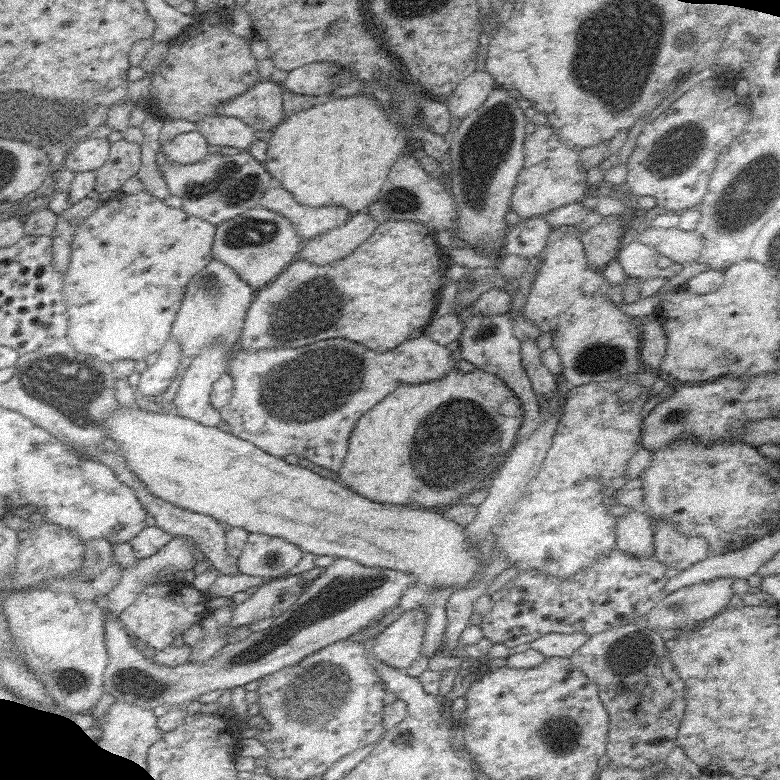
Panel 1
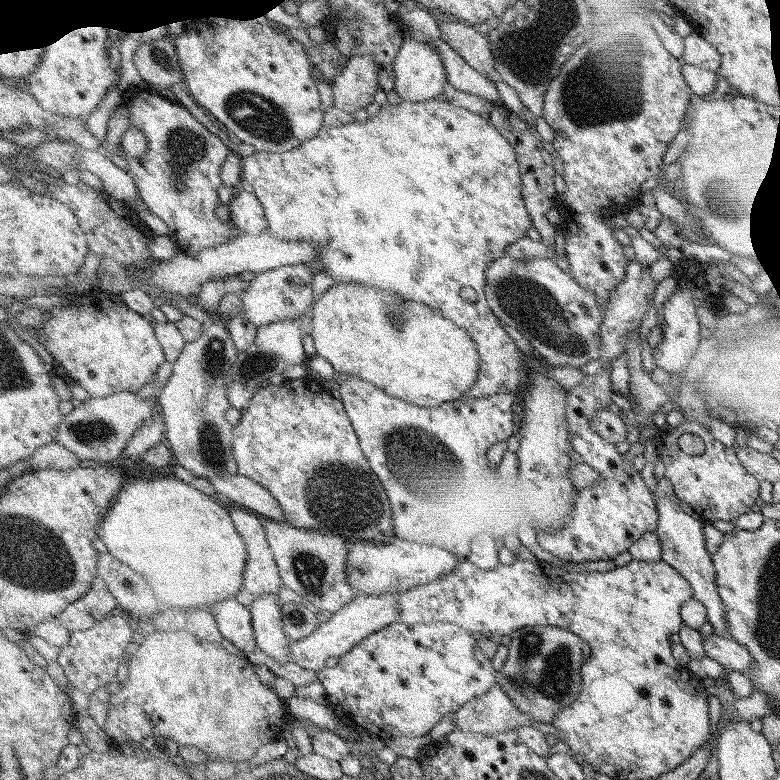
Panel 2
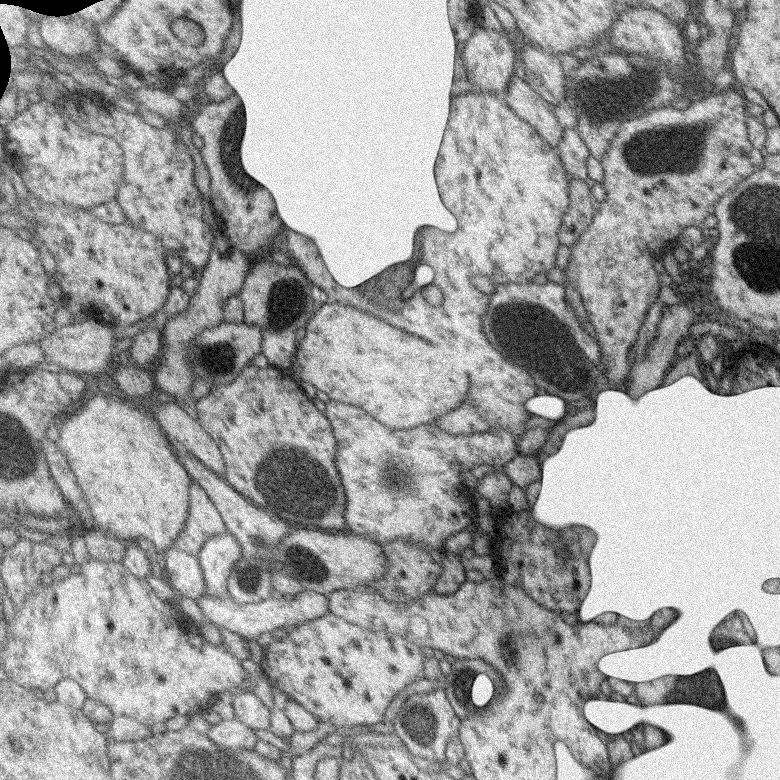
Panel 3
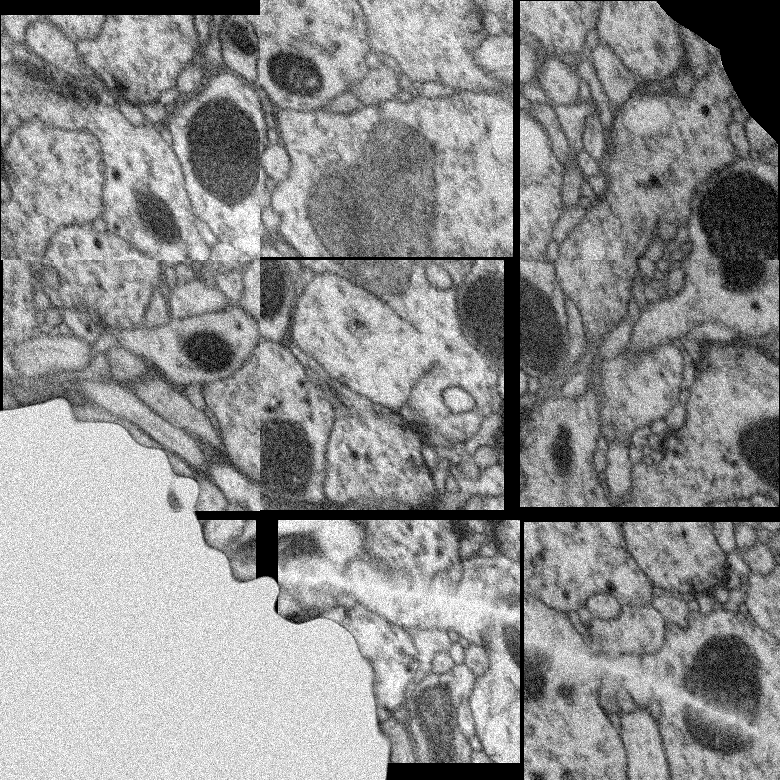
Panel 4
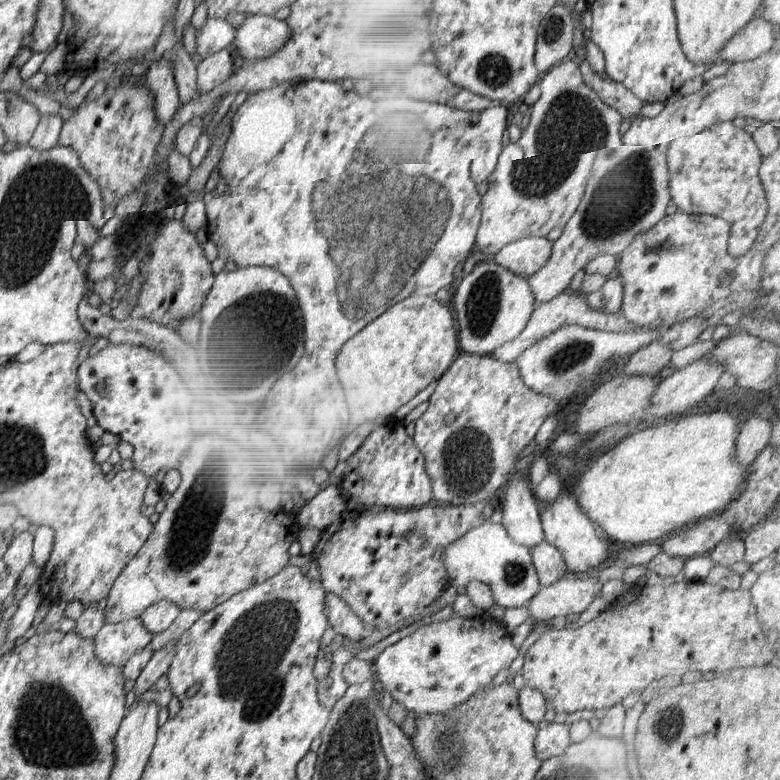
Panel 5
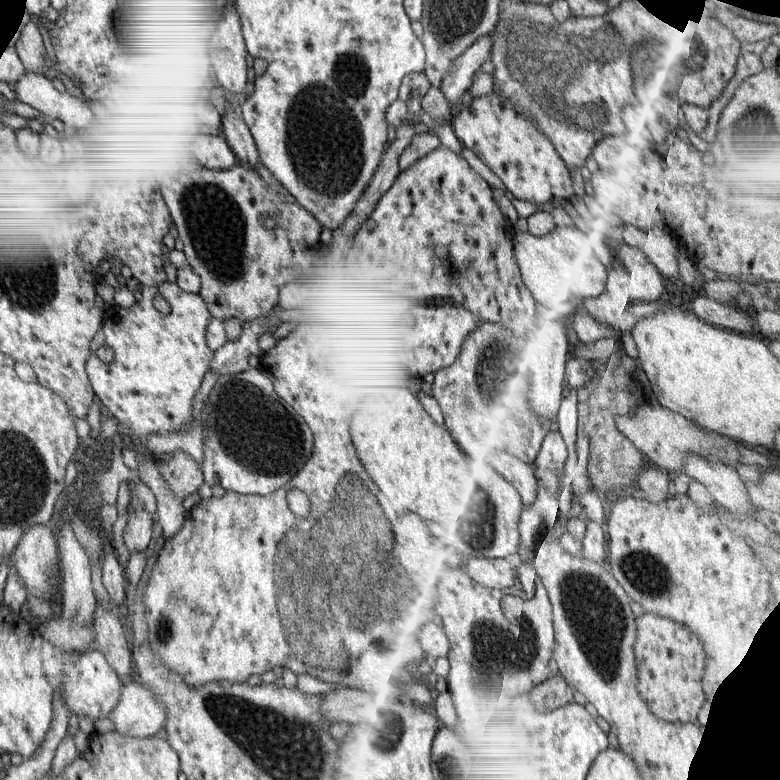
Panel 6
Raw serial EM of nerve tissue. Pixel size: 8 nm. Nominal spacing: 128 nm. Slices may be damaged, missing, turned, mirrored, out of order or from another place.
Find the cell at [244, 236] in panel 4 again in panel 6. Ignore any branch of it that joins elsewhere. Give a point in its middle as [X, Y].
[498, 666]

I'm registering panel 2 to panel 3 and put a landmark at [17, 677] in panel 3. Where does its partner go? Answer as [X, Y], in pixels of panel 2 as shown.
[106, 738]

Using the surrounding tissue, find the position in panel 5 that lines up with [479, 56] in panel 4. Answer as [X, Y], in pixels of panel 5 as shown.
[304, 45]

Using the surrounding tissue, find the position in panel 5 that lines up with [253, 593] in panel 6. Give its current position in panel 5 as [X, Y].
[323, 168]

